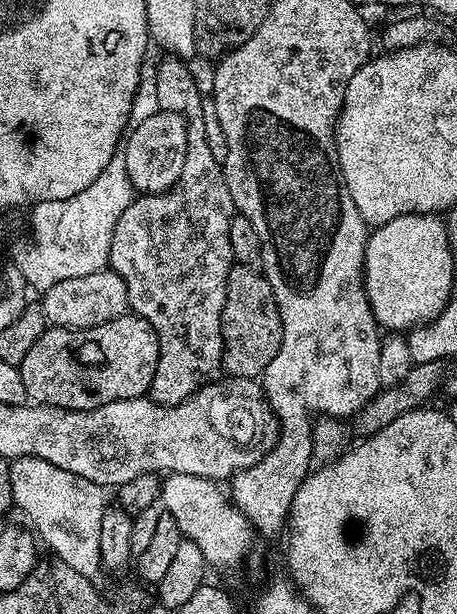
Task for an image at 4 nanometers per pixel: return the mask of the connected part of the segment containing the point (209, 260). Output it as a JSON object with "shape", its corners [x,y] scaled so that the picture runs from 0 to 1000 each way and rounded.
{"shape":[[[361,93],[341,104],[346,130],[339,134],[346,176],[405,192],[409,210],[409,249],[400,256],[400,282],[361,311],[346,318],[311,316],[269,342],[252,366],[239,407],[239,435],[278,464],[282,507],[319,520],[339,536],[348,555],[348,588],[339,594],[339,614],[322,638],[341,656],[379,663],[403,650],[416,650],[438,630],[473,624],[488,611],[488,549],[484,511],[497,484],[497,451],[514,433],[505,412],[505,360],[514,349],[505,308],[497,308],[486,261],[466,248],[457,220],[449,215],[449,174],[440,169],[440,148],[414,117],[416,104],[385,93]]]}

